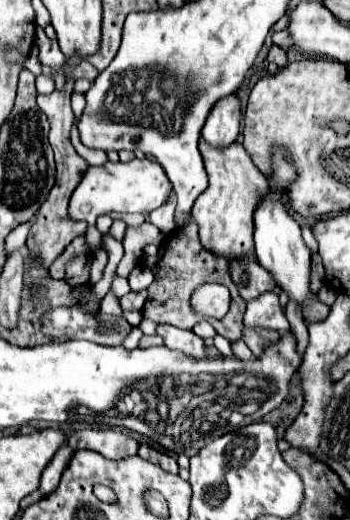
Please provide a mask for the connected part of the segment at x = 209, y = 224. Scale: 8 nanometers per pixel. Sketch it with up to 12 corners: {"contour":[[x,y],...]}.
{"contour":[[200,139],[208,189],[192,219],[202,245],[254,259],[268,179],[242,145]]}

